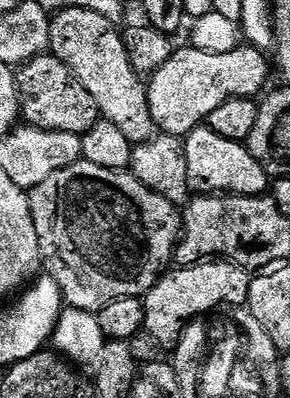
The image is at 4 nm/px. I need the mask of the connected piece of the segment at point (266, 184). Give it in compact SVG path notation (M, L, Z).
M207 125L196 127L184 136L187 153L187 177L190 188L201 193L228 193L231 195L263 195L270 190L271 176L250 153L245 143L229 141Z

